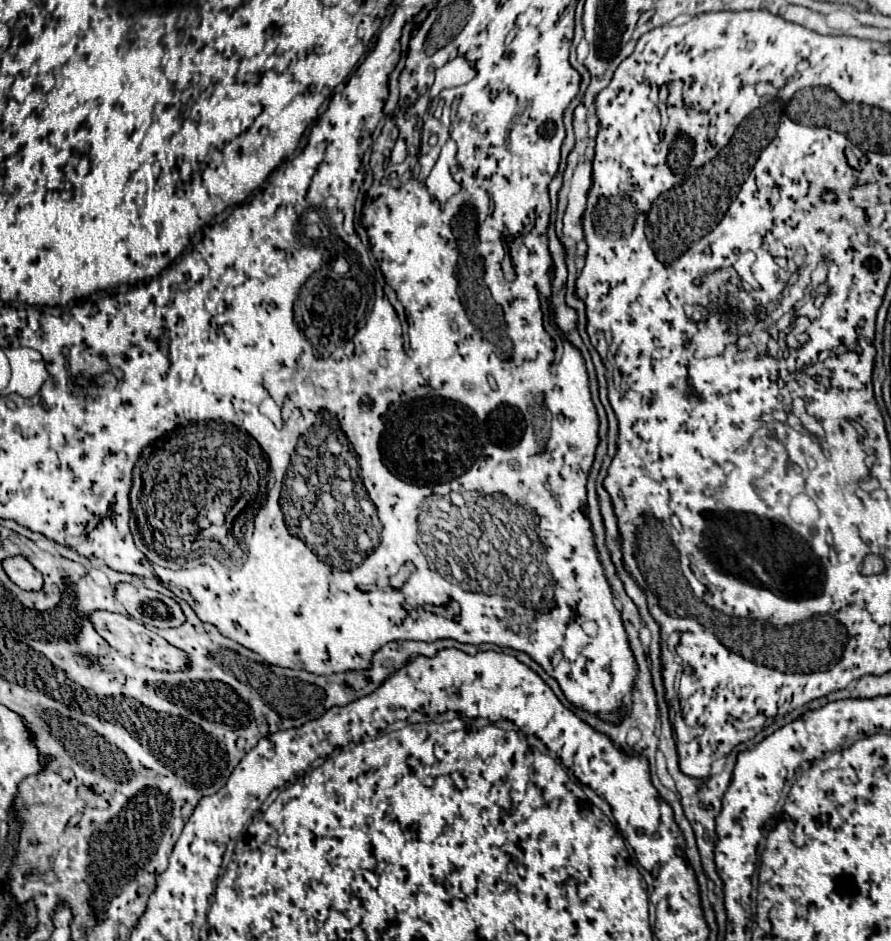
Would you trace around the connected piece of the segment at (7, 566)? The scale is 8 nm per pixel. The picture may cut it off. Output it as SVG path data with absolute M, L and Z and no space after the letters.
M11 556L3 560L5 574L23 590L41 590L43 578L39 570L23 556Z

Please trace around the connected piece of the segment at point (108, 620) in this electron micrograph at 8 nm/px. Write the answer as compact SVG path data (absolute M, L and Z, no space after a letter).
M95 610L95 612L89 614L89 622L115 650L119 650L121 654L125 654L127 658L131 658L137 664L143 664L143 666L149 666L149 668L155 668L155 670L169 670L169 672L181 670L181 668L187 666L187 656L181 650L177 650L175 646L165 642L159 634L151 632L149 628L145 628L143 624L139 624L139 622L127 618L127 616L107 612L107 610Z

